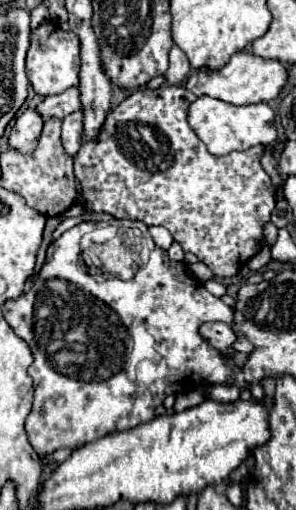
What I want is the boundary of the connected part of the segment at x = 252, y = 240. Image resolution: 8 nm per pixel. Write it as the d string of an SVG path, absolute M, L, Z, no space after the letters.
M164 84L156 90L144 88L144 90L132 92L124 102L120 102L114 110L106 114L106 120L100 132L92 140L82 144L82 148L78 150L74 158L74 174L82 184L82 204L86 210L96 212L96 214L108 214L120 220L140 220L146 226L164 226L172 234L172 238L182 246L182 250L196 254L198 260L204 262L214 272L216 278L232 278L264 246L264 226L270 222L270 214L276 206L276 192L270 182L270 176L260 166L260 156L264 152L264 146L248 148L244 152L230 152L226 156L212 156L210 152L206 152L206 146L202 144L202 140L196 136L196 132L188 124L188 108L194 100L196 96L190 90L186 90L184 86L172 86L172 84Z

